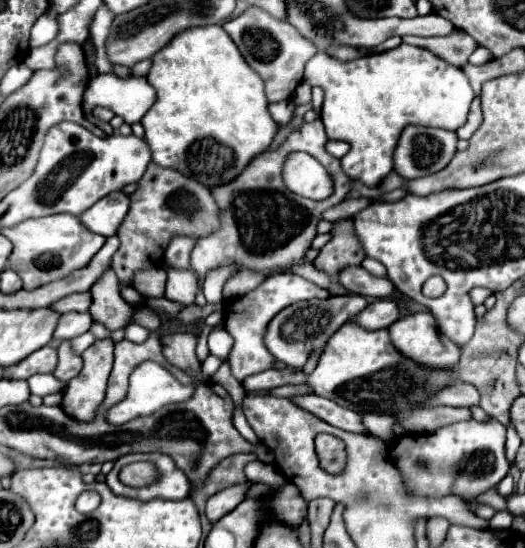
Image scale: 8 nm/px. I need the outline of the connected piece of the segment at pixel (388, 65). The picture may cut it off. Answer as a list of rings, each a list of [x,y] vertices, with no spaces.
[[[405,43],[391,51],[359,57],[347,63],[335,61],[335,57],[327,57],[325,53],[317,53],[311,57],[311,61],[307,61],[303,81],[307,81],[311,87],[319,85],[325,91],[321,121],[325,125],[327,137],[347,141],[351,145],[351,151],[341,159],[343,173],[369,187],[377,187],[393,171],[393,151],[405,125],[433,125],[447,131],[457,131],[461,125],[465,125],[471,101],[475,97],[467,75],[459,67],[449,65],[427,49]]]

